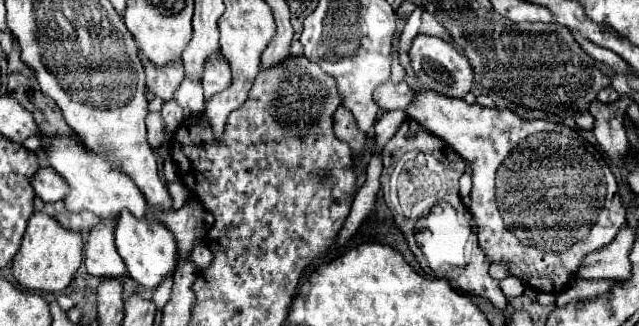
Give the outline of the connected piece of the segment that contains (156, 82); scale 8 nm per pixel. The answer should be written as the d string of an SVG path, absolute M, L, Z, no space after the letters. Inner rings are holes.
M144 62L144 68L146 68L146 90L162 98L164 102L174 100L174 94L184 80L184 70L180 70L180 62L176 62L176 66L168 66L168 70L156 70L154 66L148 66L148 62Z

